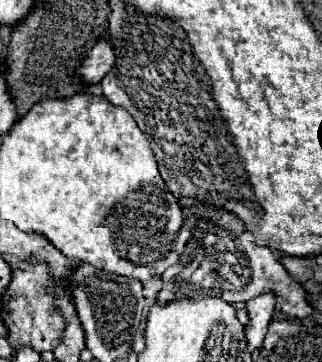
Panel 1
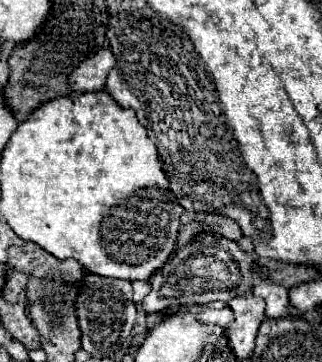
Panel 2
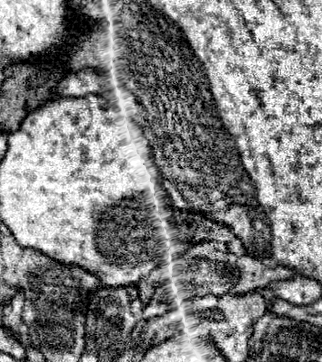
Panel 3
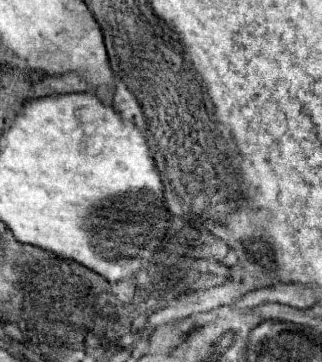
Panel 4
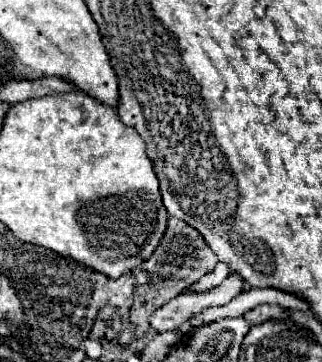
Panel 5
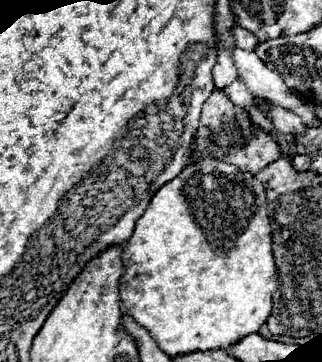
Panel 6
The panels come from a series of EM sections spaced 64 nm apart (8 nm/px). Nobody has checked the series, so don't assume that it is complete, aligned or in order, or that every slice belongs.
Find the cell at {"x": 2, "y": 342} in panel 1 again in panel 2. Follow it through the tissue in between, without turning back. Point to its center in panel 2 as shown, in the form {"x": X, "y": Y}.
{"x": 0, "y": 355}

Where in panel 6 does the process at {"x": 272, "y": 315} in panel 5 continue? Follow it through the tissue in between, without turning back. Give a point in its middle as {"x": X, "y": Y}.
{"x": 246, "y": 39}

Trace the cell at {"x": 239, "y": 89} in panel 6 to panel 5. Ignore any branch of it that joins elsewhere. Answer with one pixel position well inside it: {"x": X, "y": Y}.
{"x": 214, "y": 280}

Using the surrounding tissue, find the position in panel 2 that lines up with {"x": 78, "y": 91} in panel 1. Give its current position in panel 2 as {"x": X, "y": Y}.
{"x": 85, "y": 91}

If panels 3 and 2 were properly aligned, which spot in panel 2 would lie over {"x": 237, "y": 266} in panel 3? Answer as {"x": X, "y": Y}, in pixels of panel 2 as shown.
{"x": 238, "y": 270}

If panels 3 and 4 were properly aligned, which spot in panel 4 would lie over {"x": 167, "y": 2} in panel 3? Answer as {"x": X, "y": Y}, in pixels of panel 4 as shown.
{"x": 168, "y": 6}

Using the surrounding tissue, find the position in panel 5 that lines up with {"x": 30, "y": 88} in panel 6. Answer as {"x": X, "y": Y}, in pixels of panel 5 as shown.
{"x": 303, "y": 105}

